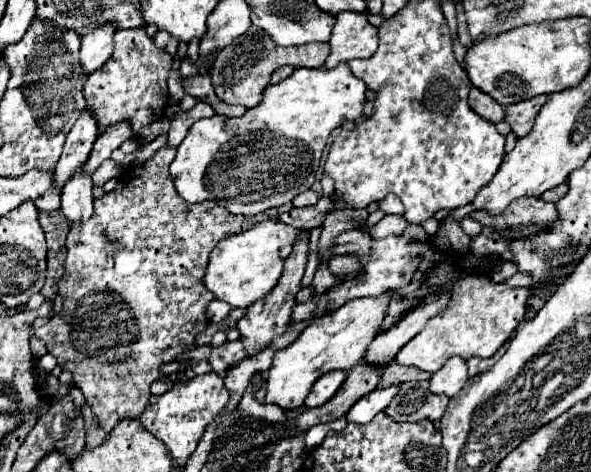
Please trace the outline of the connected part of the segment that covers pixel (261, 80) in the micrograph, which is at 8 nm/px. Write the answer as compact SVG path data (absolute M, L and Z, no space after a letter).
M251 26L249 32L241 34L241 38L235 38L225 50L221 50L221 54L217 54L209 74L219 100L253 108L261 102L263 90L269 86L269 78L279 66L295 64L295 68L323 68L327 56L329 56L327 42L283 48L283 46L277 46L273 38L265 34L265 30L257 30L257 26Z

